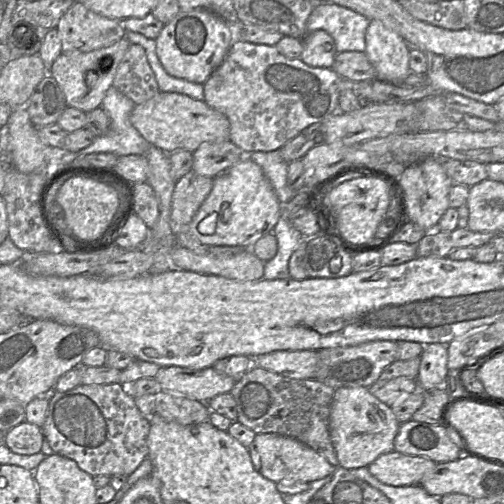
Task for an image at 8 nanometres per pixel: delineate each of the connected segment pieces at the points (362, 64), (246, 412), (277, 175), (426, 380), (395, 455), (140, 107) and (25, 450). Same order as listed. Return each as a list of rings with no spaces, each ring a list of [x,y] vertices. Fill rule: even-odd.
[[[346,51],[337,53],[331,67],[342,78],[365,81],[377,78],[377,73],[365,52]]]
[[[253,364],[238,378],[230,393],[236,402],[238,422],[256,434],[276,433],[293,437],[324,456],[332,466],[338,467],[339,462],[329,433],[329,416],[334,391],[335,389],[316,379],[290,378]]]
[[[280,149],[270,152],[244,153],[244,156],[262,168],[281,204],[287,203],[297,192],[287,184],[288,163],[282,158]]]
[[[445,344],[423,345],[419,372],[416,378],[420,391],[427,391],[443,386],[448,368],[448,350]]]
[[[395,450],[380,455],[367,466],[371,475],[381,483],[400,487],[418,485],[437,463],[420,456],[412,456]]]
[[[158,92],[150,100],[135,105],[130,121],[146,141],[167,153],[175,150],[194,152],[202,143],[223,142],[229,140],[230,135],[230,123],[224,114],[204,101],[173,92]]]
[[[24,421],[4,434],[3,443],[14,453],[33,455],[41,452],[43,440],[42,429]]]

